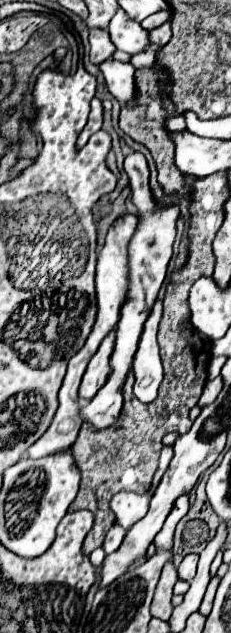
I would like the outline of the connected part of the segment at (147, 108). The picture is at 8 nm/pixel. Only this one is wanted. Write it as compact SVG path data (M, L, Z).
M137 70L135 74L135 82L137 82L137 102L133 106L129 104L121 104L121 116L119 116L119 126L125 134L129 134L135 142L145 144L151 150L151 156L157 164L157 180L163 186L165 192L179 192L179 194L187 194L191 192L191 188L183 182L183 174L179 172L179 168L175 168L173 162L173 144L167 136L167 128L165 128L165 116L163 116L163 108L161 108L161 100L159 100L159 86L157 86L157 76L153 70Z

